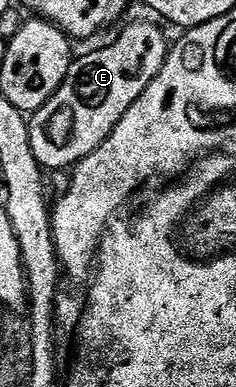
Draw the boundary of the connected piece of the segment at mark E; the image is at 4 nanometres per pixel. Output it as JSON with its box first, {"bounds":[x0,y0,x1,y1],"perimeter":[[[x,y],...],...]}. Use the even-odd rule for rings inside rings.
{"bounds":[28,20,171,170],"perimeter":[[[149,20],[127,25],[106,48],[97,48],[86,56],[78,55],[59,90],[28,117],[31,149],[41,168],[69,170],[91,155],[113,133],[115,126],[119,126],[123,114],[151,86],[159,70],[163,70],[171,40],[165,37],[160,23]]]}

